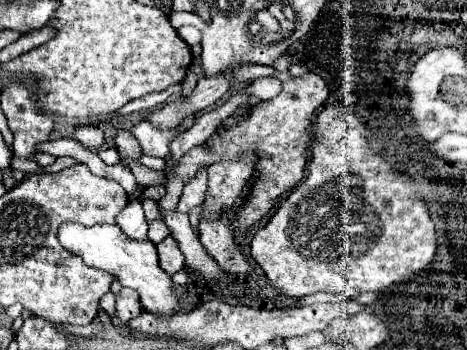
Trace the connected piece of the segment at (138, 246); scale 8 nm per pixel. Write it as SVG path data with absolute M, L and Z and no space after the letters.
M64 223L58 231L58 239L68 251L78 253L84 259L84 263L90 263L90 267L108 271L116 275L124 287L136 289L140 293L140 303L148 313L156 317L172 317L182 309L180 293L176 291L176 285L172 283L172 275L160 267L158 253L152 241L130 239L122 233L118 225L104 225L104 223L92 225L92 227Z

